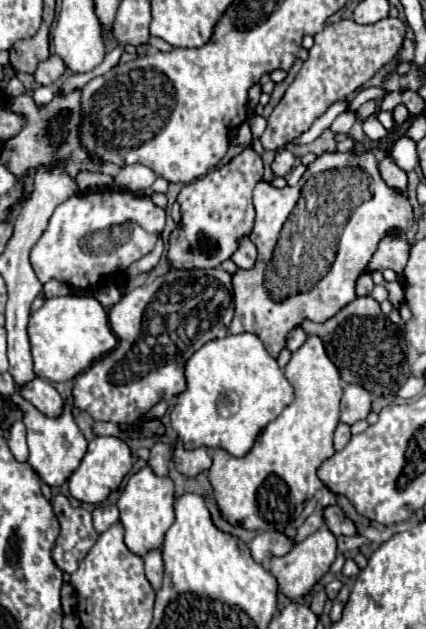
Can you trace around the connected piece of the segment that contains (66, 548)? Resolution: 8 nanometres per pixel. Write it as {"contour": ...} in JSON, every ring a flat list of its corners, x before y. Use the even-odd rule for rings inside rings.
{"contour":[[56,495,52,507,60,523,60,535,52,549,52,557,62,571,74,573,96,543,98,533,92,527,92,515,82,507,74,509,64,495]]}

